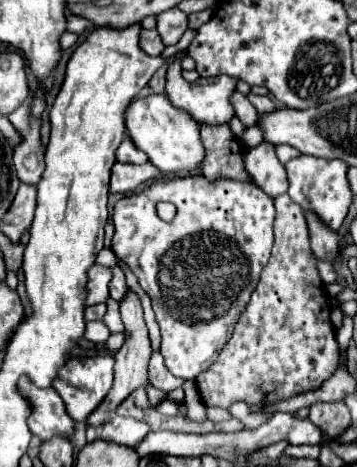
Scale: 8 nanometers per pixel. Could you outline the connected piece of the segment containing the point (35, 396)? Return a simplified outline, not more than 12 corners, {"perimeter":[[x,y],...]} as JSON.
{"perimeter":[[21,377],[31,403],[27,425],[41,441],[69,439],[75,421],[55,389],[39,389]]}

